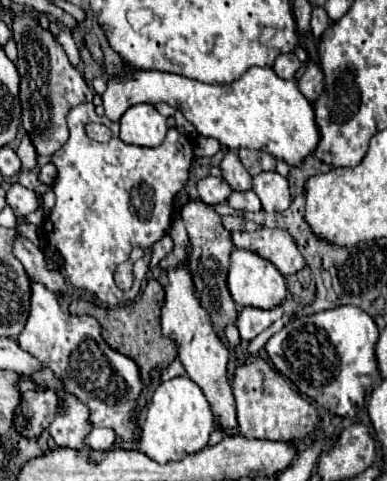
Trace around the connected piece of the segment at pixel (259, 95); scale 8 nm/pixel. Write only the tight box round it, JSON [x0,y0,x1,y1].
[103,64,319,166]

